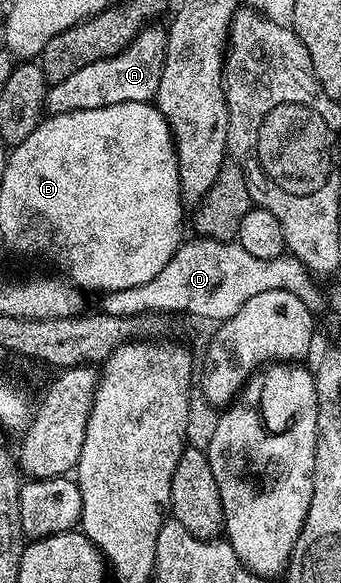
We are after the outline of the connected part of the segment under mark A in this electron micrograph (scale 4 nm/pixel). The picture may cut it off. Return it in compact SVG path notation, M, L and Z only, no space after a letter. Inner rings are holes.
M159 27L142 29L116 57L89 63L89 67L81 67L81 71L73 71L69 79L54 82L47 91L46 112L54 115L109 107L113 103L154 102L155 92L161 83L167 46L166 32L162 28L155 28Z

